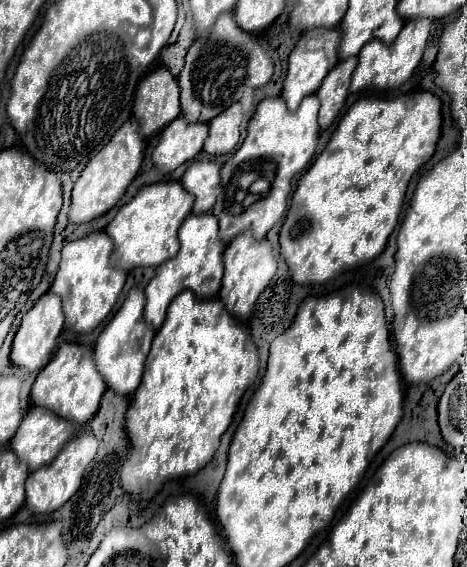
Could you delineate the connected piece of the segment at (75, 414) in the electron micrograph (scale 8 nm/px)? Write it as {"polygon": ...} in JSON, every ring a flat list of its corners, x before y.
{"polygon":[[63,344,33,382,31,400,33,404,49,408,51,412,57,412,57,416,65,416,65,420,73,420,73,424,81,426,95,416,103,392,105,382,93,364,93,350,83,344]]}

